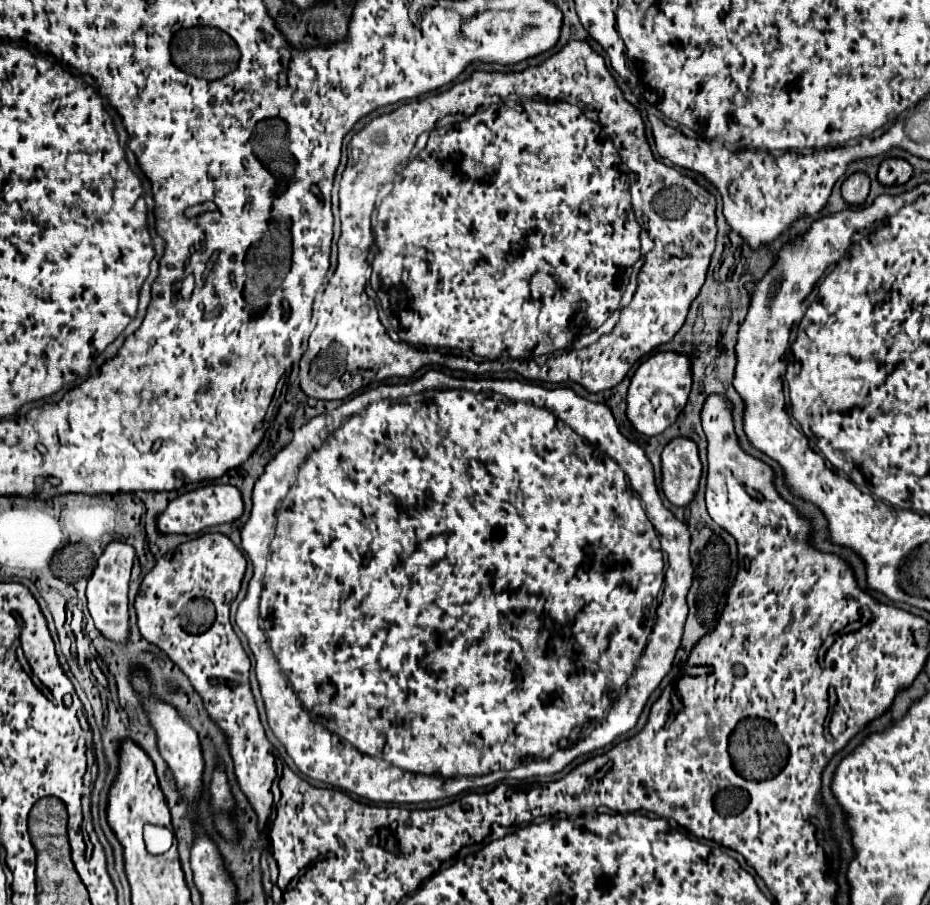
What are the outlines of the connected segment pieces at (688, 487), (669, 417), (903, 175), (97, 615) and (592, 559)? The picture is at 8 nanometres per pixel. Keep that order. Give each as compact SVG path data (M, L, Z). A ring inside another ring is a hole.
M673 438L661 454L663 492L675 506L687 506L699 486L701 460L697 444L691 438Z
M657 352L651 358L647 358L631 378L627 392L627 418L639 434L657 436L675 422L683 406L687 404L689 392L691 392L689 358L675 352Z
M885 158L879 166L879 182L881 184L903 184L911 178L913 168L903 158Z
M111 542L101 558L97 560L97 566L93 570L93 576L87 582L87 600L89 600L89 612L95 622L95 628L111 642L127 644L129 640L129 574L133 566L133 548L125 542Z
M429 370L429 372L423 374L423 378L413 380L411 384L409 384L409 382L407 382L407 384L396 385L382 383L367 389L367 392L363 392L363 394L359 394L359 396L355 396L355 398L351 398L349 402L345 402L343 406L339 406L339 412L351 412L349 415L357 414L357 410L361 410L359 416L349 416L335 432L331 432L331 416L317 416L317 418L313 418L313 420L310 420L303 428L299 428L299 430L295 432L293 440L265 466L263 476L257 480L257 484L255 484L255 488L253 488L253 510L251 510L249 522L241 528L241 546L243 546L243 550L247 552L247 556L251 558L251 562L253 562L253 566L255 566L255 574L253 574L253 578L251 578L251 582L249 582L249 590L247 590L245 600L239 604L239 610L237 610L237 626L239 626L241 632L247 636L249 648L251 648L251 652L255 654L255 662L257 662L257 664L255 664L255 670L257 670L257 680L259 680L261 694L263 694L263 700L265 700L269 726L271 726L271 730L275 732L275 736L279 738L279 742L287 748L287 752L289 752L289 756L295 760L297 768L299 768L305 776L309 776L309 778L313 778L313 780L327 782L327 784L331 784L331 786L335 786L335 788L353 792L353 794L357 794L357 796L361 796L361 798L365 798L365 800L373 800L373 802L391 802L391 804L417 804L417 802L431 802L431 800L451 798L451 796L457 796L457 794L463 792L463 790L486 787L498 783L505 779L506 776L510 777L510 775L513 779L525 779L529 778L529 776L549 776L549 774L561 772L561 768L565 768L565 766L567 766L569 762L573 762L577 756L587 754L587 752L593 752L593 750L599 750L599 748L611 744L617 736L621 736L621 734L629 732L631 728L635 728L635 724L637 724L637 720L639 720L639 714L641 714L643 706L647 704L651 692L659 686L659 682L663 680L663 676L671 670L675 652L677 652L677 648L679 648L679 644L681 644L683 624L685 624L687 610L689 610L689 608L687 608L687 590L691 588L691 580L693 580L693 576L695 576L695 568L693 568L693 562L691 562L691 536L689 536L689 532L687 532L687 524L681 522L679 518L675 518L675 514L663 506L661 494L659 494L657 484L655 484L655 472L653 472L651 460L647 458L645 450L643 450L639 444L627 440L627 438L619 432L617 422L615 422L611 410L609 410L605 404L589 402L589 400L577 396L571 388L543 388L543 386L539 386L539 384L529 384L529 382L519 382L519 380L461 380L461 378L447 376L447 374L439 372L439 370ZM661 550L665 552L665 556L667 556L667 572L665 572L664 576L665 588L663 588L662 596L659 601L657 598L659 598L659 590L661 590L661 584L663 584L663 554L661 554ZM259 598L261 598L261 618L265 620L267 634L259 628ZM309 710L311 710L313 714L317 714L319 720L321 720L331 732L329 732L327 728L323 728L323 724L319 724L319 720L315 720L315 718L311 716Z

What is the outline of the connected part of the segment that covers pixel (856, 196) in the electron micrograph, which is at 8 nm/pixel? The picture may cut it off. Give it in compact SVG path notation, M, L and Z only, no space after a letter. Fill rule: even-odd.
M855 172L855 174L847 176L841 190L843 190L843 198L849 204L861 204L861 202L865 202L865 198L869 194L869 176L863 172Z

